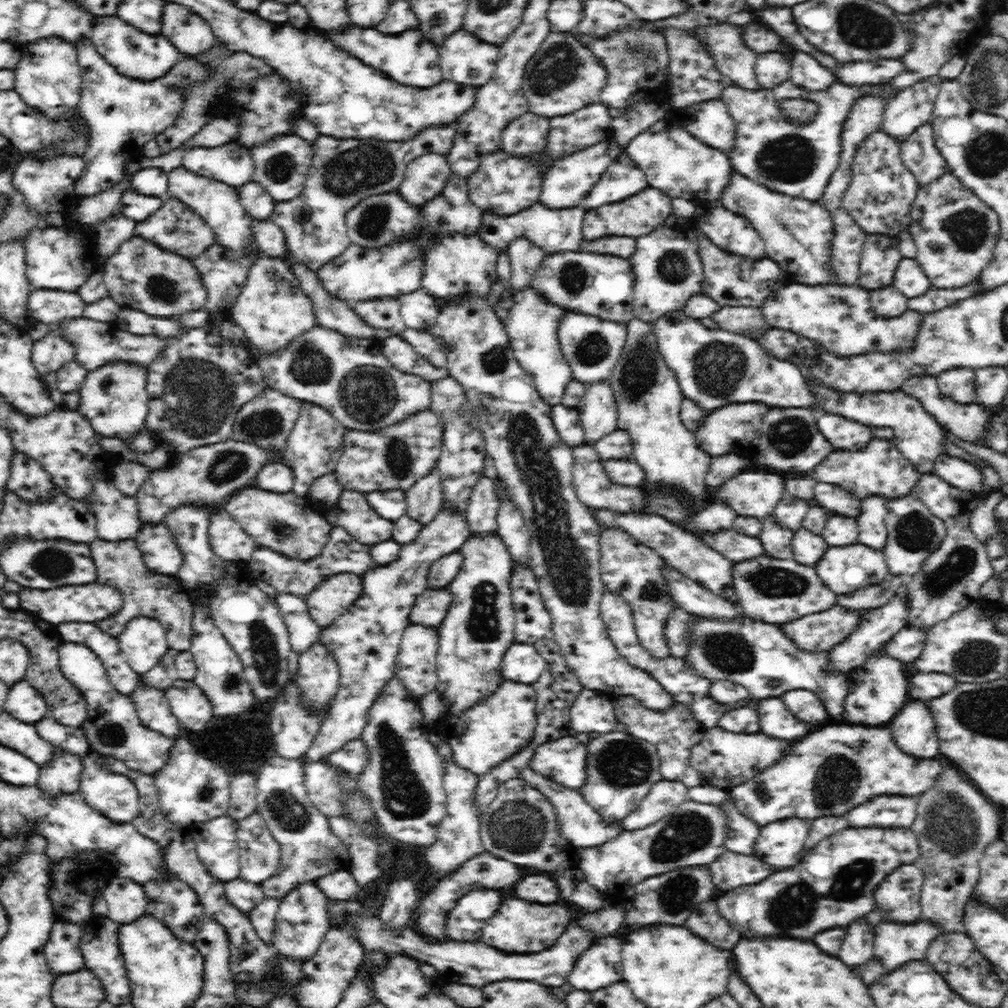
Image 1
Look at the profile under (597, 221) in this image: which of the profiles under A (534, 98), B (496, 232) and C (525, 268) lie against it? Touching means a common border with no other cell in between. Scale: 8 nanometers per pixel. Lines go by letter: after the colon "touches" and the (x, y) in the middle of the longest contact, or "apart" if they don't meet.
A: apart
B: touches (582, 226)
C: apart

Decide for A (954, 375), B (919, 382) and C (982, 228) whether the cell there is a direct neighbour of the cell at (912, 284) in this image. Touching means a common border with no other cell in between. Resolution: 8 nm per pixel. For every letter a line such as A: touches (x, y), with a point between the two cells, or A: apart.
A: apart
B: apart
C: touches (923, 272)

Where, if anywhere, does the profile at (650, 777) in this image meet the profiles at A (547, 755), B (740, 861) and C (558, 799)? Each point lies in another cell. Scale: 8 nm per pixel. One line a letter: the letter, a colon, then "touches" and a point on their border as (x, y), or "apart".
A: touches (586, 767)
B: apart
C: touches (595, 809)

